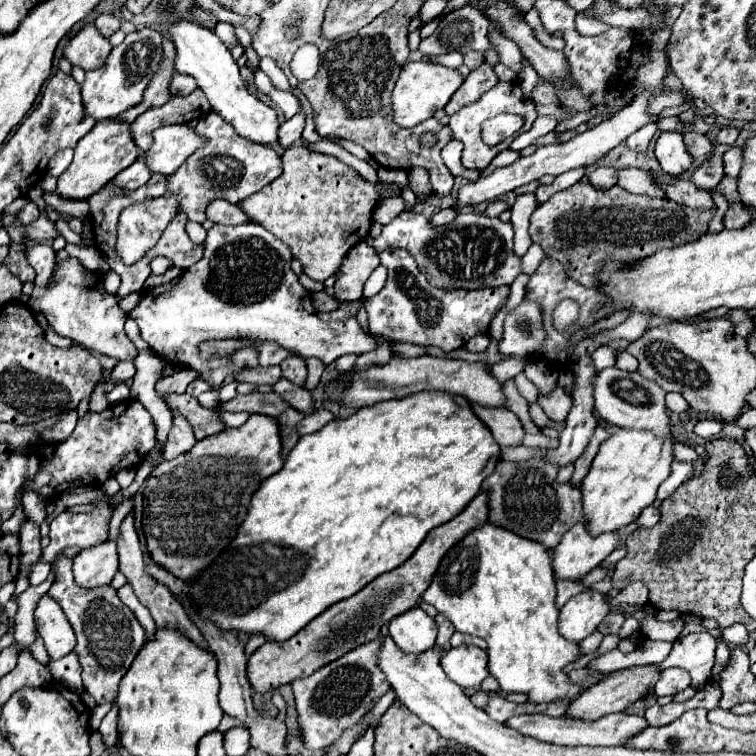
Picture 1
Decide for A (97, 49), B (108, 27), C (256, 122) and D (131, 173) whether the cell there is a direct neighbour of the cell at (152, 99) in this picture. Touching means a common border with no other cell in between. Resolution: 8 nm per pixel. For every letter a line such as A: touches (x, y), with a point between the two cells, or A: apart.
A: apart
B: apart
C: touches (175, 52)
D: apart

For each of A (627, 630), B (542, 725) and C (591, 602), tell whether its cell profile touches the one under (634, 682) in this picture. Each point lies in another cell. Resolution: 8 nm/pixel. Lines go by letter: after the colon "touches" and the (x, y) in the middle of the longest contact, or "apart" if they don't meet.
A: apart
B: touches (593, 720)
C: apart

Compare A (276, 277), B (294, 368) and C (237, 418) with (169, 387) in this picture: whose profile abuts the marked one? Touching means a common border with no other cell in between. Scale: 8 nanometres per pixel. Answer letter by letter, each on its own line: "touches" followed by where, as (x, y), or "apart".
A: touches (195, 370)
B: apart
C: apart

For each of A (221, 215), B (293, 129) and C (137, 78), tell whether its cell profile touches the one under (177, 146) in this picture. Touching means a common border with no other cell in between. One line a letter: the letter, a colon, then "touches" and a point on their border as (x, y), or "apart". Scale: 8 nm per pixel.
A: apart
B: apart
C: apart

